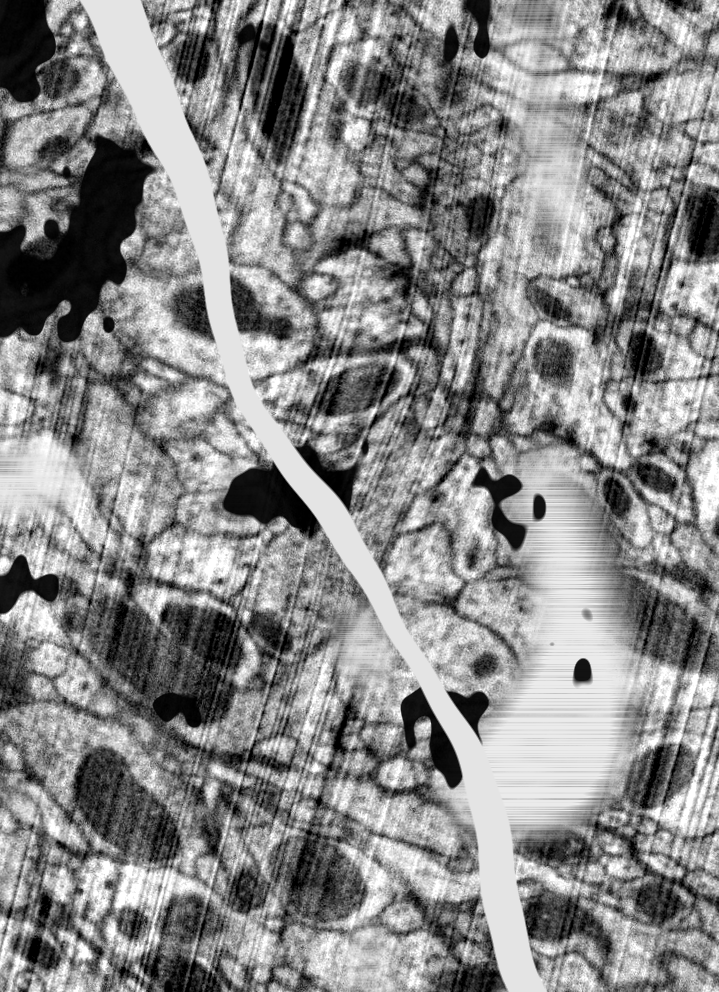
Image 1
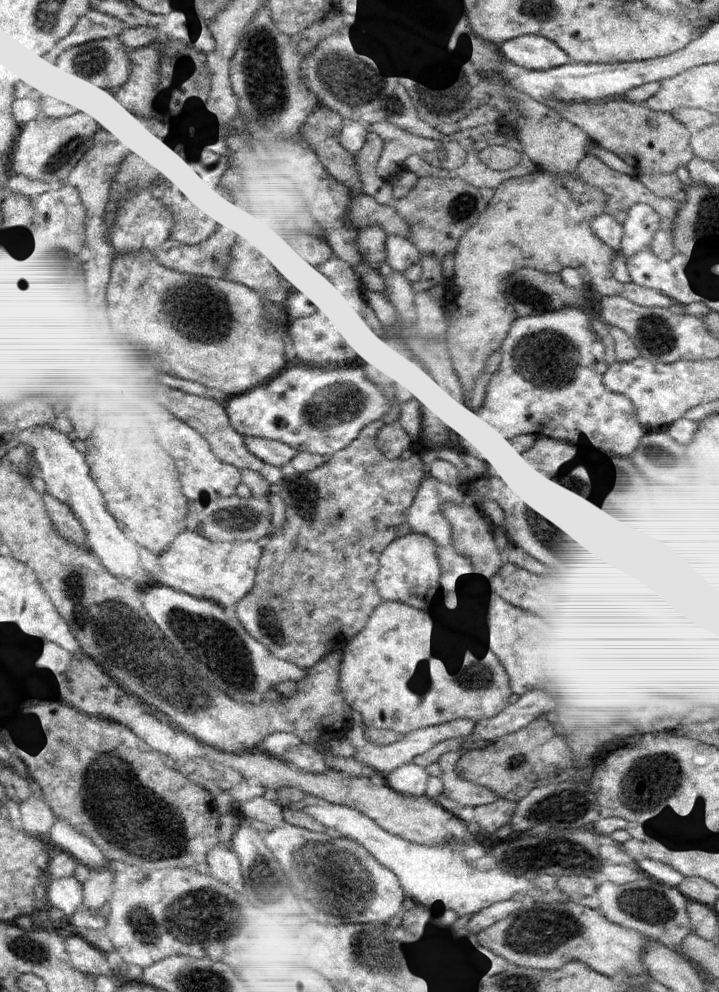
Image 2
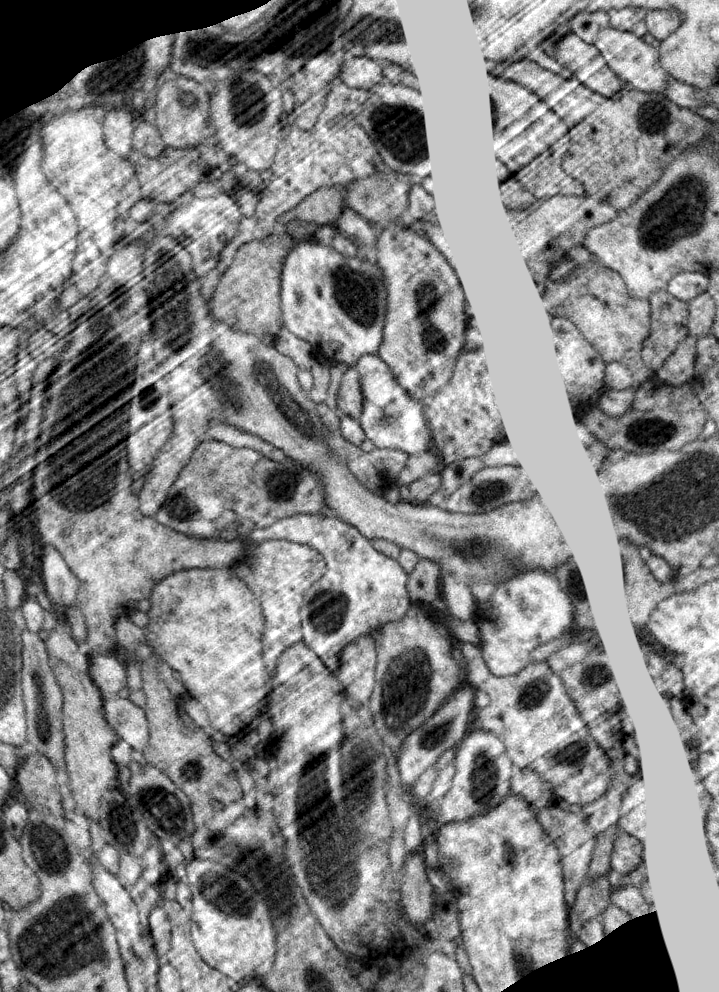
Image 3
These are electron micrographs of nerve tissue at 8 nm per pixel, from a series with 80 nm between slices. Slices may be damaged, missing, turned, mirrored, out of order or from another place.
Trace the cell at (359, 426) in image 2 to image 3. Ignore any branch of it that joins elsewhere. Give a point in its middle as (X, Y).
(392, 418)

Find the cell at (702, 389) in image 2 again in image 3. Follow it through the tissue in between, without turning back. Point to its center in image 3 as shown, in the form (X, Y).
(529, 710)

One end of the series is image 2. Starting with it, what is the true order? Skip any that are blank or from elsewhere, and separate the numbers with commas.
2, 1, 3

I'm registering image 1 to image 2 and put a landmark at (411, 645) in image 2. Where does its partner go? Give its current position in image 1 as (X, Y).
(425, 634)

